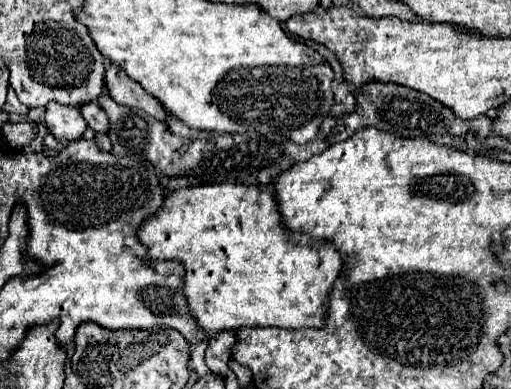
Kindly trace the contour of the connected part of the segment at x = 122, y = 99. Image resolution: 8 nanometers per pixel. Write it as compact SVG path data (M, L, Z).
M110 65L108 71L106 71L106 89L108 89L110 97L120 105L142 109L148 115L156 117L158 121L166 121L166 117L168 117L166 109L160 105L160 101L156 97L152 97L150 93L146 93L140 87L140 83L130 79L116 65Z

